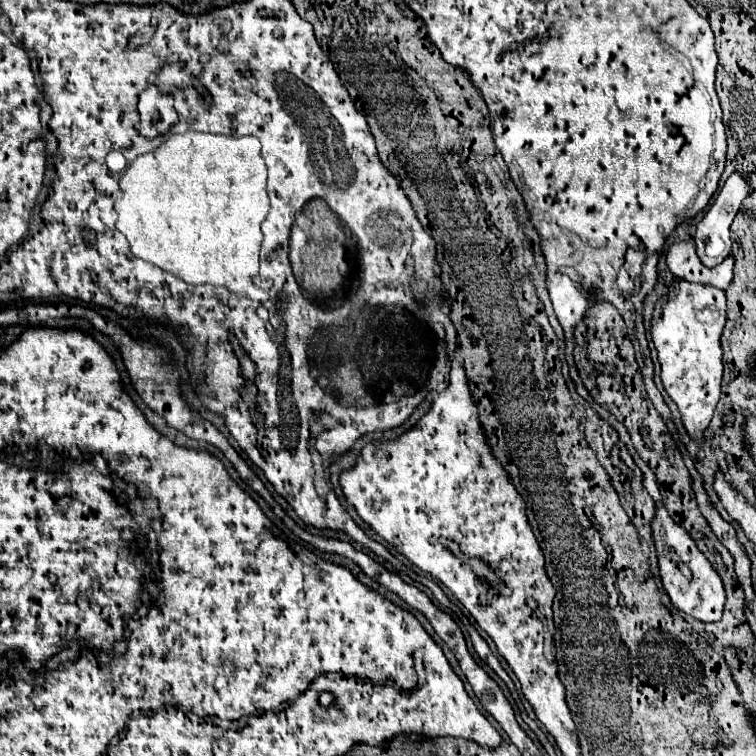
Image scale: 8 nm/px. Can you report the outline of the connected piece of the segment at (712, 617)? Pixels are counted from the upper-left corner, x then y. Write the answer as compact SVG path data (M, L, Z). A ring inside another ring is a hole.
M635 453L633 459L645 475L643 487L655 499L655 505L657 505L657 515L653 519L653 539L655 539L655 549L659 555L661 581L663 581L665 591L671 597L671 603L677 609L681 609L683 613L693 615L699 621L705 621L705 623L719 621L721 613L723 613L723 605L725 605L725 589L723 589L721 577L717 575L713 565L709 565L709 559L697 549L695 541L689 537L689 533L685 533L685 529L681 529L681 525L677 525L669 517L669 513L665 513L665 505L663 505L661 493L659 493L657 477L653 477L653 471L649 469L649 465L641 459L639 453Z

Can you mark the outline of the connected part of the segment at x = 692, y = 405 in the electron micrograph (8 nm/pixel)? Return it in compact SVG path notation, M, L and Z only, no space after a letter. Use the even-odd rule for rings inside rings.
M677 278L665 297L663 307L659 309L661 315L657 317L655 314L651 322L651 339L661 363L661 381L671 399L677 403L687 431L701 439L703 429L711 421L713 409L721 395L721 333L727 321L725 292L713 286Z

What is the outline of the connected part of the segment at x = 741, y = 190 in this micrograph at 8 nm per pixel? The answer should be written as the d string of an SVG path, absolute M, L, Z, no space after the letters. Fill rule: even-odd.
M733 173L719 191L713 207L697 225L695 247L703 265L715 267L731 253L729 225L739 211L741 201L749 195L749 187L739 173Z

